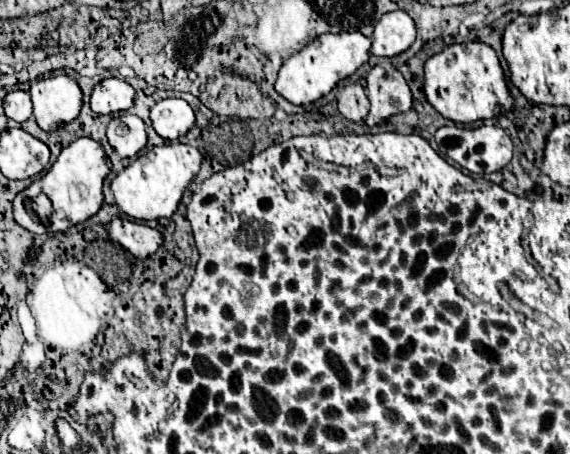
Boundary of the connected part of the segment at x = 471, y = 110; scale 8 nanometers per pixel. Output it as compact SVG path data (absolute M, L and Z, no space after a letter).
M467 42L467 44L453 44L447 46L443 54L431 56L425 64L425 96L429 102L437 102L433 98L433 62L437 62L437 86L439 98L449 96L449 108L439 106L439 114L461 124L489 120L501 114L507 114L513 108L513 96L505 82L505 72L499 64L495 50L481 42Z

